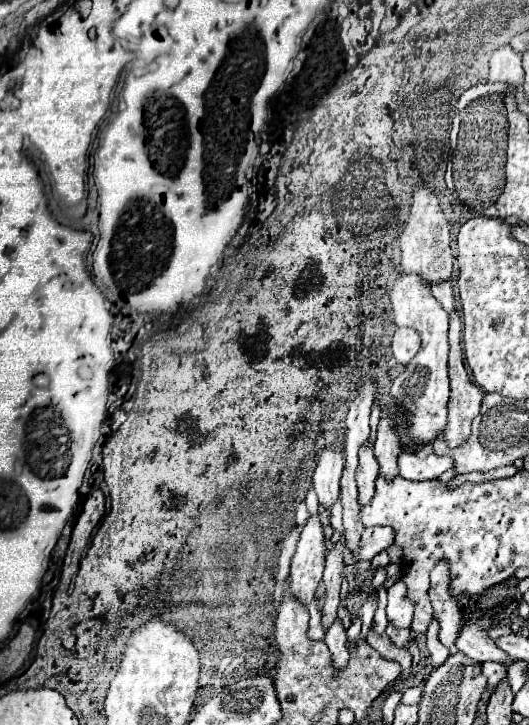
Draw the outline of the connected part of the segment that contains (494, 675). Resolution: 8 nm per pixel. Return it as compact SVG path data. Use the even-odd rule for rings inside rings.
M485 662L483 664L483 676L487 678L487 688L489 688L489 694L493 694L499 686L499 682L507 676L507 668L503 668L501 664L497 662Z

